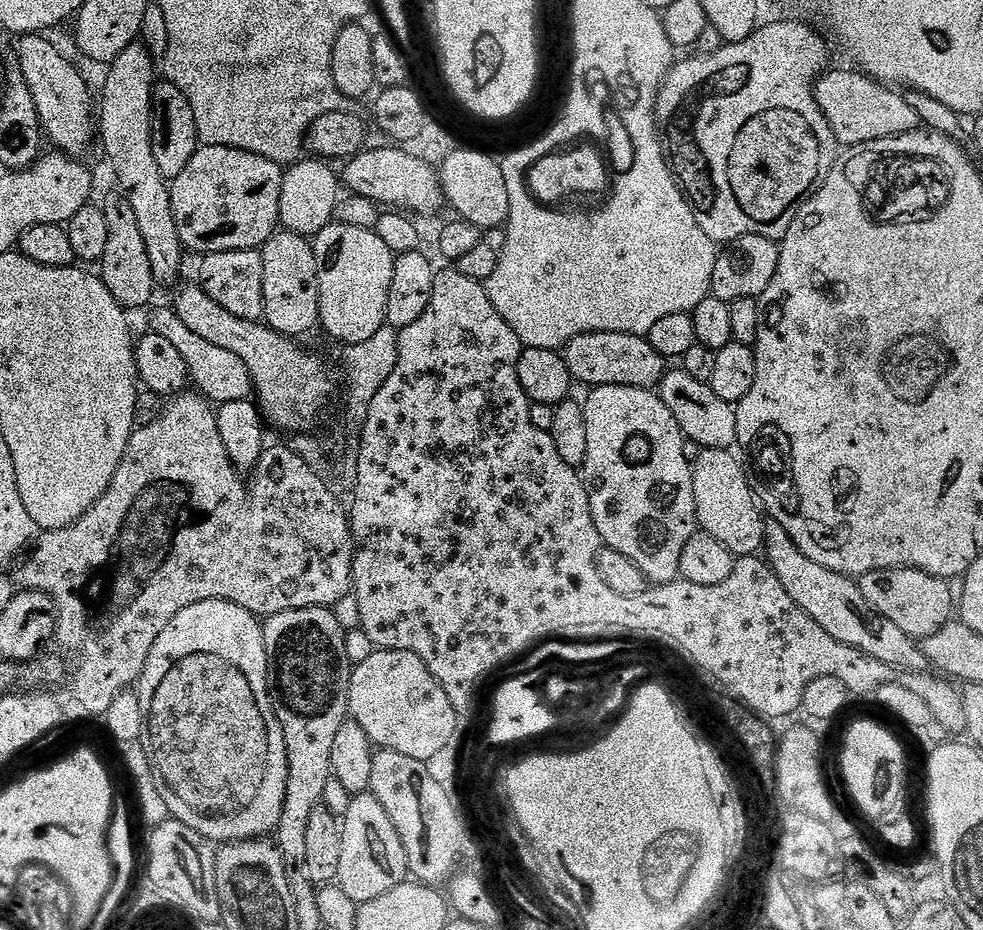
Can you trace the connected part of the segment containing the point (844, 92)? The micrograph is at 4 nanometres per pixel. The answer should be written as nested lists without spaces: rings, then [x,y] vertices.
[[[834,68],[825,71],[817,80],[816,101],[826,122],[830,122],[837,145],[851,150],[866,142],[910,134],[921,127],[918,114],[914,114],[914,109],[895,87],[873,80],[859,70],[843,72],[840,68]]]

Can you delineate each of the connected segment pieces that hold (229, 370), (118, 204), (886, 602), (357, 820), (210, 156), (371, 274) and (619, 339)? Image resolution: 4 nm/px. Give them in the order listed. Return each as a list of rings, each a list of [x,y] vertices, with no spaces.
[[[173,307],[156,309],[150,316],[148,328],[149,331],[161,335],[177,347],[178,354],[181,354],[182,360],[186,362],[193,385],[211,403],[221,405],[226,402],[247,400],[253,395],[252,379],[242,358],[239,358],[238,354],[231,353],[230,350],[207,342],[206,338],[201,338],[198,334],[191,333],[186,324],[178,318]]]
[[[113,194],[103,201],[102,207],[106,214],[108,241],[106,254],[98,264],[98,275],[124,309],[144,308],[151,302],[152,291],[157,291],[158,285],[150,270],[150,254],[146,254],[146,241],[142,239],[134,206],[130,206],[127,195]]]
[[[887,568],[873,570],[858,580],[866,602],[882,618],[894,622],[898,630],[922,642],[930,634],[942,630],[954,616],[954,603],[950,598],[948,581],[938,576],[931,576],[917,568]]]
[[[371,791],[352,797],[350,810],[342,817],[340,833],[342,866],[338,883],[356,905],[369,904],[374,898],[382,898],[382,894],[390,894],[390,890],[409,879],[408,859],[402,838],[398,838],[398,830],[394,830],[390,814],[382,810],[382,802],[378,802]]]
[[[230,146],[197,147],[194,158],[186,165],[186,170],[171,181],[172,209],[174,222],[178,222],[178,234],[189,253],[211,254],[230,250],[259,249],[268,241],[280,224],[280,199],[285,169],[270,158],[250,154]]]
[[[335,222],[325,226],[312,240],[312,249],[314,250],[314,258],[318,266],[318,286],[320,287],[320,323],[321,329],[325,328],[330,335],[336,340],[341,340],[341,345],[357,344],[358,342],[366,342],[366,338],[378,334],[378,330],[385,327],[388,318],[388,299],[390,298],[390,282],[394,282],[394,266],[396,265],[397,255],[390,250],[386,243],[382,242],[382,238],[374,230],[358,230],[358,226],[346,226],[345,224],[337,224]]]
[[[595,332],[582,334],[574,338],[562,349],[566,366],[573,381],[580,380],[587,386],[634,386],[635,388],[655,389],[663,380],[666,361],[648,339],[634,334],[614,334],[613,332]]]

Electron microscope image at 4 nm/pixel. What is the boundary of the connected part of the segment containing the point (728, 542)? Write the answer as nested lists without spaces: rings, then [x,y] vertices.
[[[705,448],[699,453],[701,456],[695,457],[692,464],[692,481],[694,482],[694,506],[696,507],[696,522],[699,531],[710,534],[710,538],[718,538],[718,542],[722,542],[722,546],[726,546],[726,550],[730,550],[733,556],[739,558],[741,556],[754,556],[763,549],[764,546],[764,522],[766,519],[765,513],[762,511],[762,505],[756,499],[756,491],[752,489],[752,484],[748,481],[748,474],[745,465],[739,459],[735,460],[731,455],[731,451],[722,448]]]

